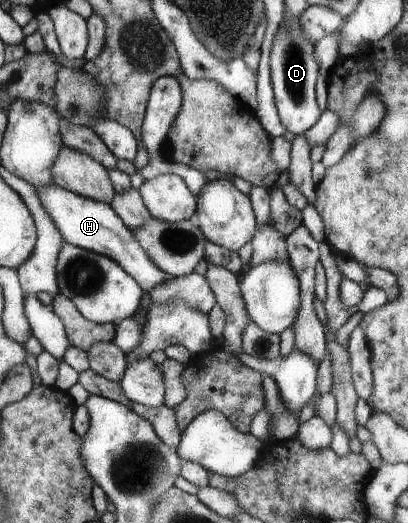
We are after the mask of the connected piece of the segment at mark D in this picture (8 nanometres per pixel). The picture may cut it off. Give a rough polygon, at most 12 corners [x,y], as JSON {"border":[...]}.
{"border":[[287,16],[269,66],[281,122],[295,136],[321,118],[319,62]]}

